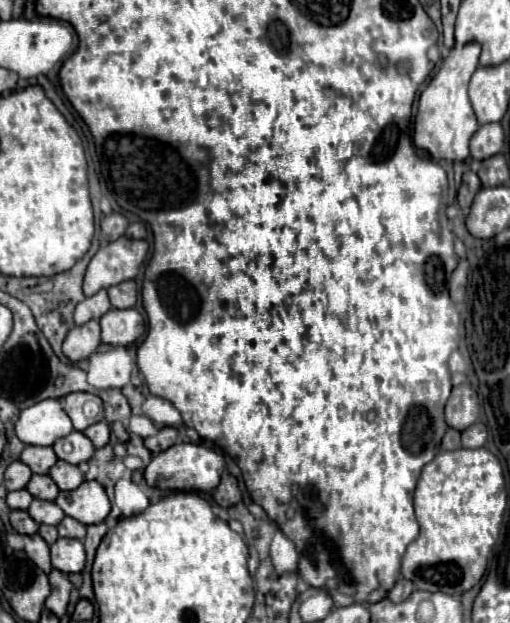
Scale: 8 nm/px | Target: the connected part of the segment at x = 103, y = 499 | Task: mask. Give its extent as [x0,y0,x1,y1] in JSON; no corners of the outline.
[55,481,111,525]

